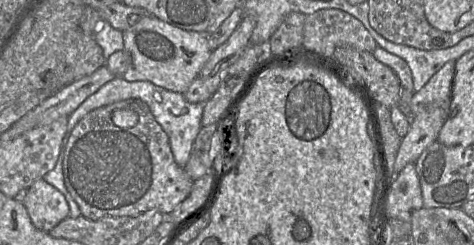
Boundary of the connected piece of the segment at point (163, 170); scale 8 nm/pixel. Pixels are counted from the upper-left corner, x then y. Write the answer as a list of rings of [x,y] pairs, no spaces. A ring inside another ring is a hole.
[[[122,100],[85,115],[69,137],[63,176],[82,216],[90,220],[136,216],[147,211],[170,214],[187,198],[194,182],[176,163],[168,135],[142,100]],[[119,110],[136,112],[137,124],[131,128],[114,125],[112,116]]]

